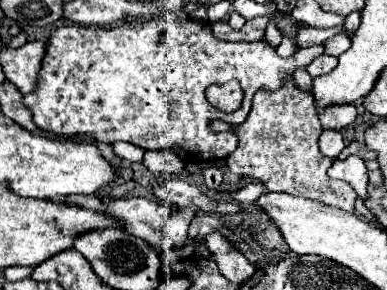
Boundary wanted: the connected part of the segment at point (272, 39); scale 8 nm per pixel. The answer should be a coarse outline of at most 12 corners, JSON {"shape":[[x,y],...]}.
{"shape":[[274,19],[269,20],[264,39],[277,48],[282,35],[276,28]]}

